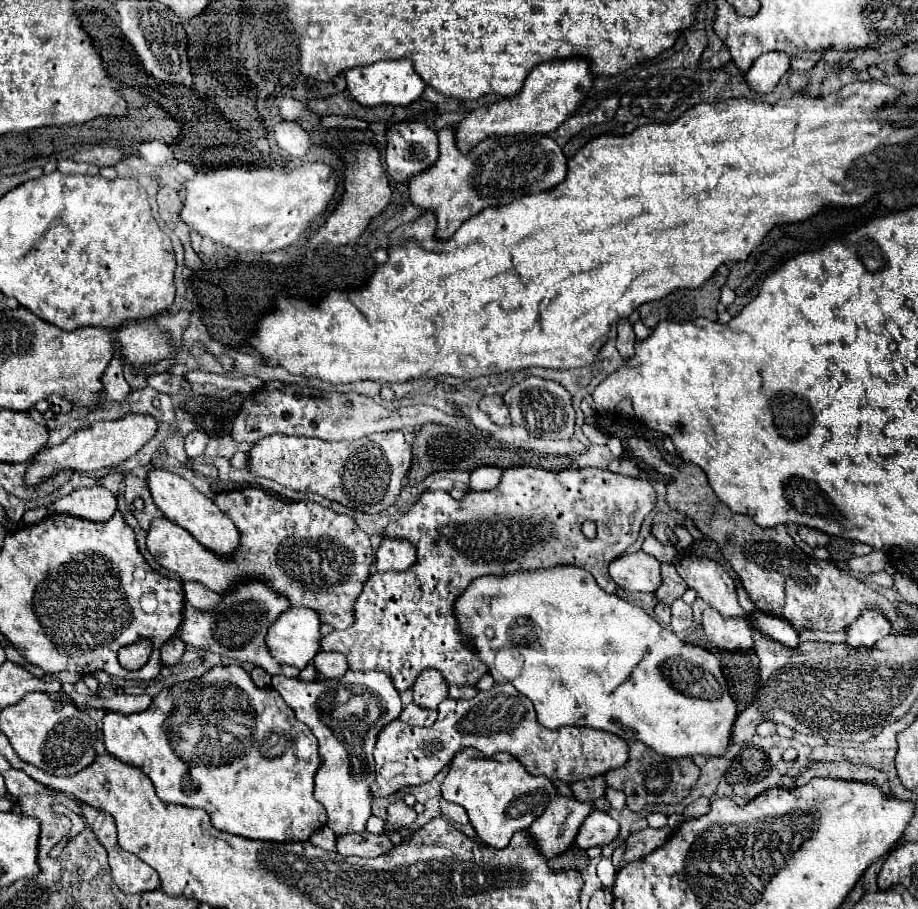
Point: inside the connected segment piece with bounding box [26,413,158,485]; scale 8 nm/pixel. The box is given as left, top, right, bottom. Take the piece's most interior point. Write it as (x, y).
(107, 443)

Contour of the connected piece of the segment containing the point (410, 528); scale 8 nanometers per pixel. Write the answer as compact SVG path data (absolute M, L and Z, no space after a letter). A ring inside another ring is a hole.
M510 467L504 471L502 481L494 491L468 491L460 501L446 491L426 491L398 521L388 523L382 531L382 539L398 537L410 541L416 549L416 563L406 571L372 573L354 603L354 623L344 631L332 631L322 637L322 651L338 651L346 655L350 671L382 671L390 675L394 689L400 693L410 689L424 669L440 671L448 685L474 687L488 669L462 645L462 637L454 627L456 619L452 617L456 597L482 575L508 575L556 565L582 567L594 575L596 583L606 593L614 593L616 583L608 577L608 563L620 557L638 539L640 525L656 503L656 491L648 481L594 467L564 469L558 473L536 467ZM586 519L594 521L598 527L596 539L592 541L580 531Z

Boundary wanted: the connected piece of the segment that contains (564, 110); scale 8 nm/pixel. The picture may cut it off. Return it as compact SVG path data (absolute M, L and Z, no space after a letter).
M562 59L536 65L518 95L500 99L492 105L472 111L466 119L456 123L456 141L462 153L468 153L488 135L514 135L514 133L550 133L556 131L588 97L594 85L594 75L588 59Z

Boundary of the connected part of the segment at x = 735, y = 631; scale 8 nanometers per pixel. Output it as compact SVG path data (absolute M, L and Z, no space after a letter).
M706 609L702 613L702 627L706 637L724 651L742 651L752 647L750 625L744 619L724 619L718 611Z

